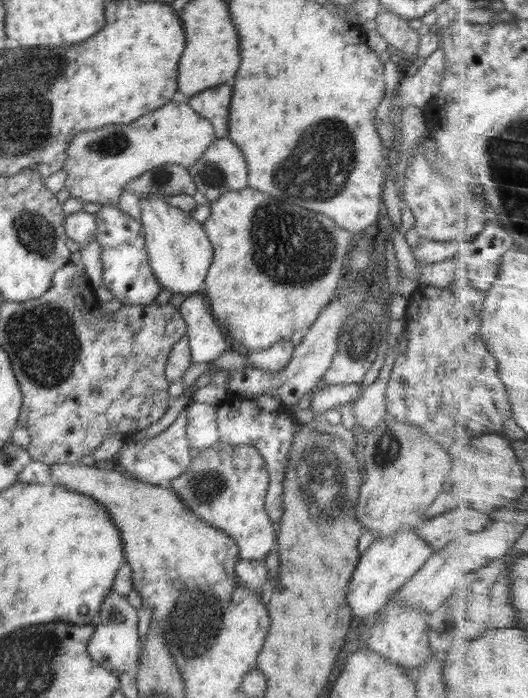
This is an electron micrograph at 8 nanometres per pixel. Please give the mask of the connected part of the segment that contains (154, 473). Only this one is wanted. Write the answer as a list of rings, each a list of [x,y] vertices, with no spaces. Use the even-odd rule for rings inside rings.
[[[187,406],[177,420],[168,426],[168,429],[154,438],[137,439],[125,443],[113,462],[126,468],[125,474],[144,483],[154,484],[158,487],[170,487],[170,480],[178,476],[193,464],[194,460],[189,454],[189,443],[186,437],[186,424],[188,424]]]

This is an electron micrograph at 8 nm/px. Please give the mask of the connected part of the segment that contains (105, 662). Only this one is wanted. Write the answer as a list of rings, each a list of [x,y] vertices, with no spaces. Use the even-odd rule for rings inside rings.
[[[113,588],[105,596],[101,610],[91,620],[94,632],[87,646],[88,656],[102,668],[114,673],[132,672],[140,664],[141,648],[138,639],[138,617],[136,608],[128,603],[127,597],[118,594]]]

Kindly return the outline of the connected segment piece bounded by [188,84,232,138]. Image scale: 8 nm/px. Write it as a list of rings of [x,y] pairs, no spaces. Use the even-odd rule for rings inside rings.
[[[219,84],[189,98],[188,104],[194,112],[210,121],[217,138],[228,134],[231,96],[232,87],[229,84]]]

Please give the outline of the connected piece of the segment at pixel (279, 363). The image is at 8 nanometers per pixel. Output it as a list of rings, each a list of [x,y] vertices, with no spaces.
[[[281,340],[267,349],[249,350],[247,358],[254,367],[262,369],[263,372],[275,373],[287,367],[292,353],[293,343],[290,340]]]

